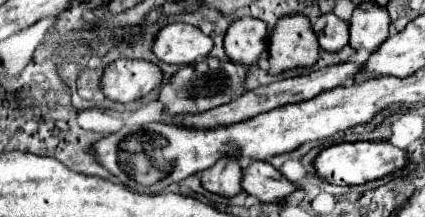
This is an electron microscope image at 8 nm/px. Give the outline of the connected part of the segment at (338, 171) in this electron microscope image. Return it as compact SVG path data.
M342 142L330 148L324 148L312 162L314 172L320 180L326 180L336 186L356 186L366 184L370 180L392 174L408 164L408 156L404 150L392 146L390 142Z

